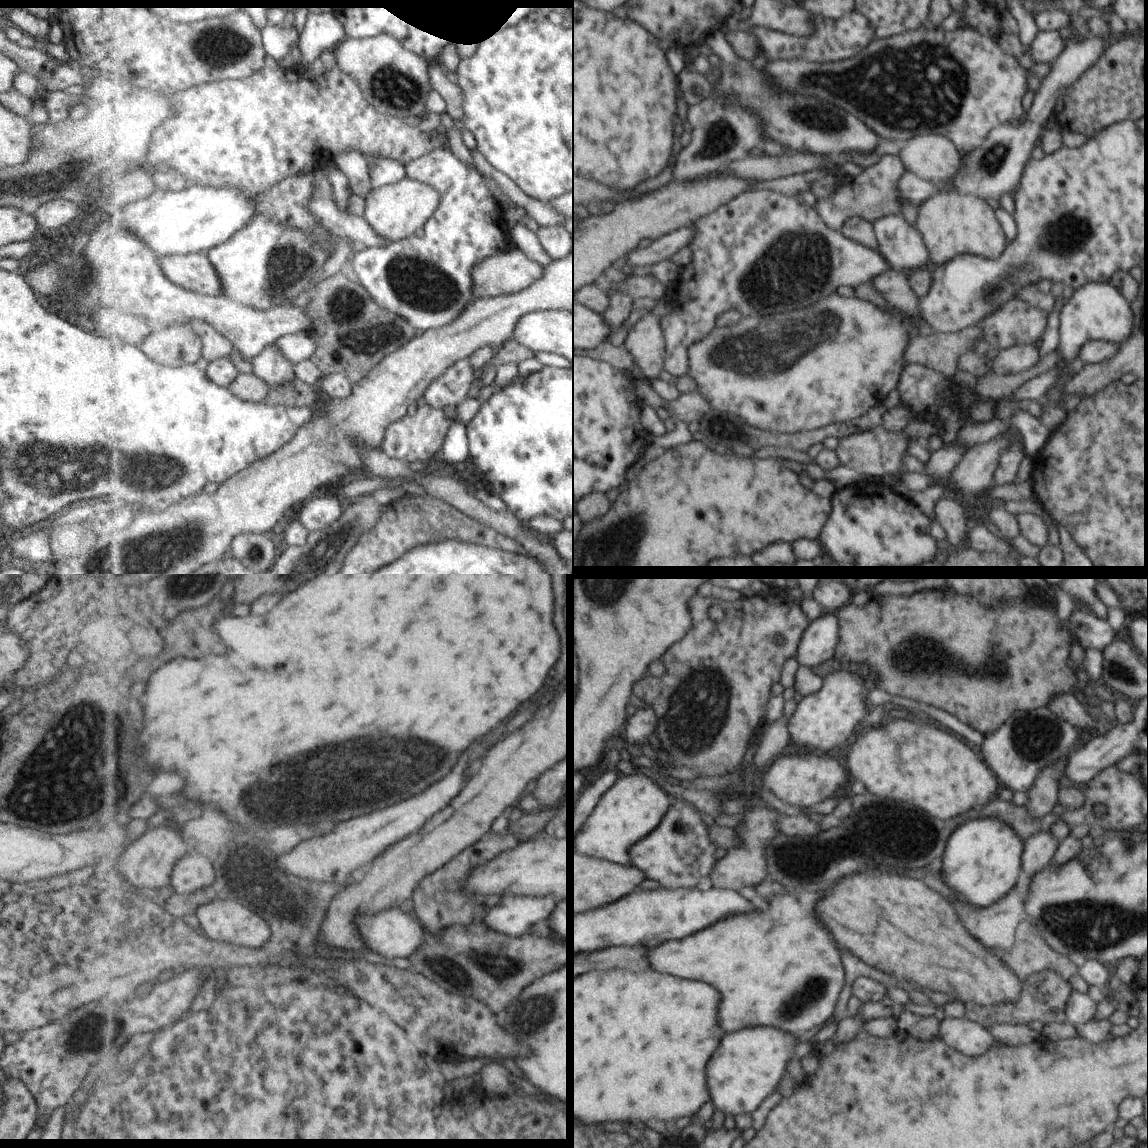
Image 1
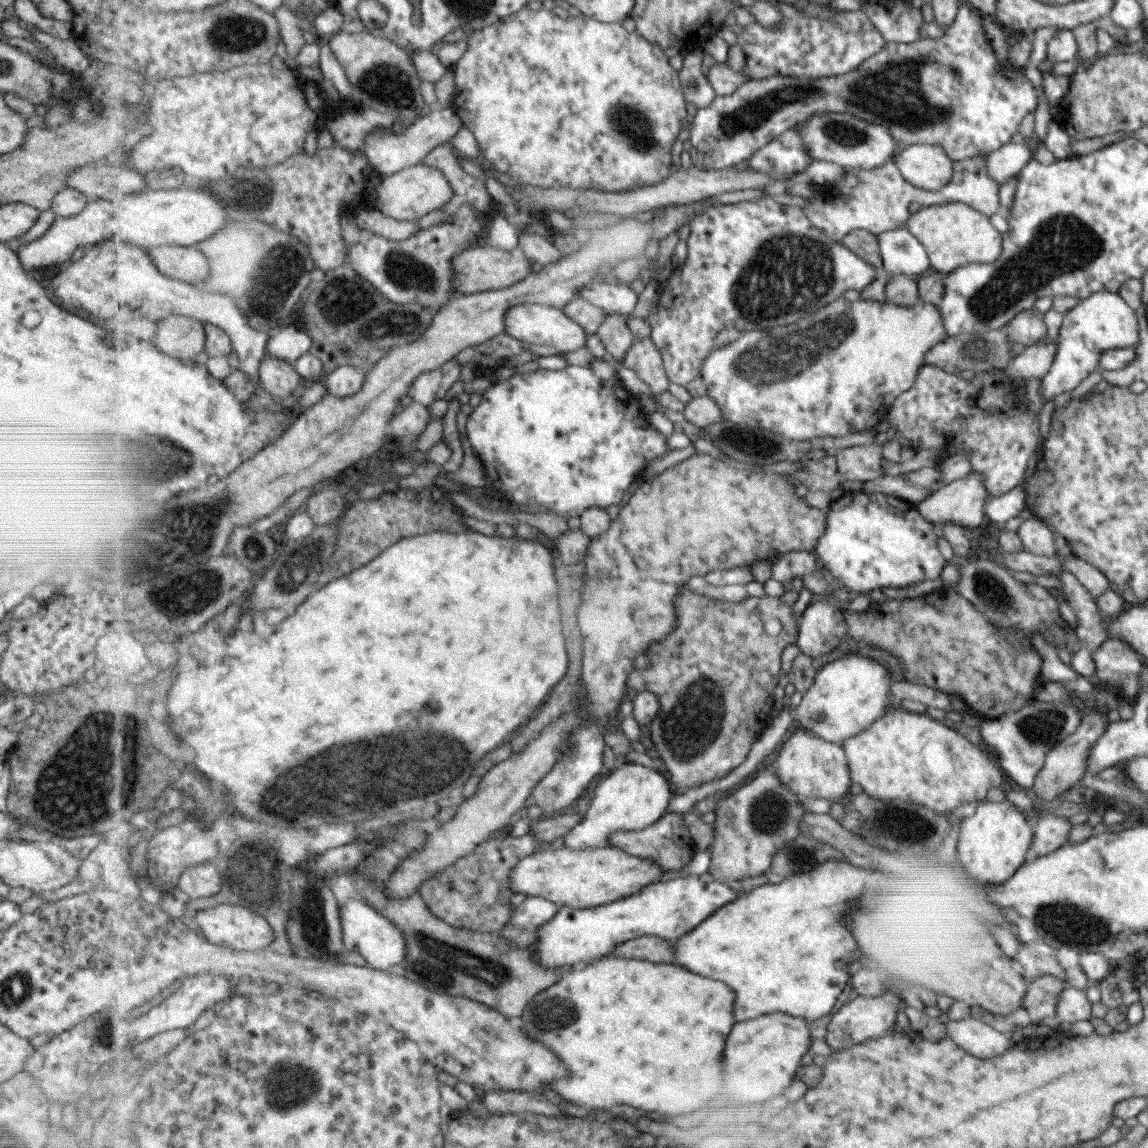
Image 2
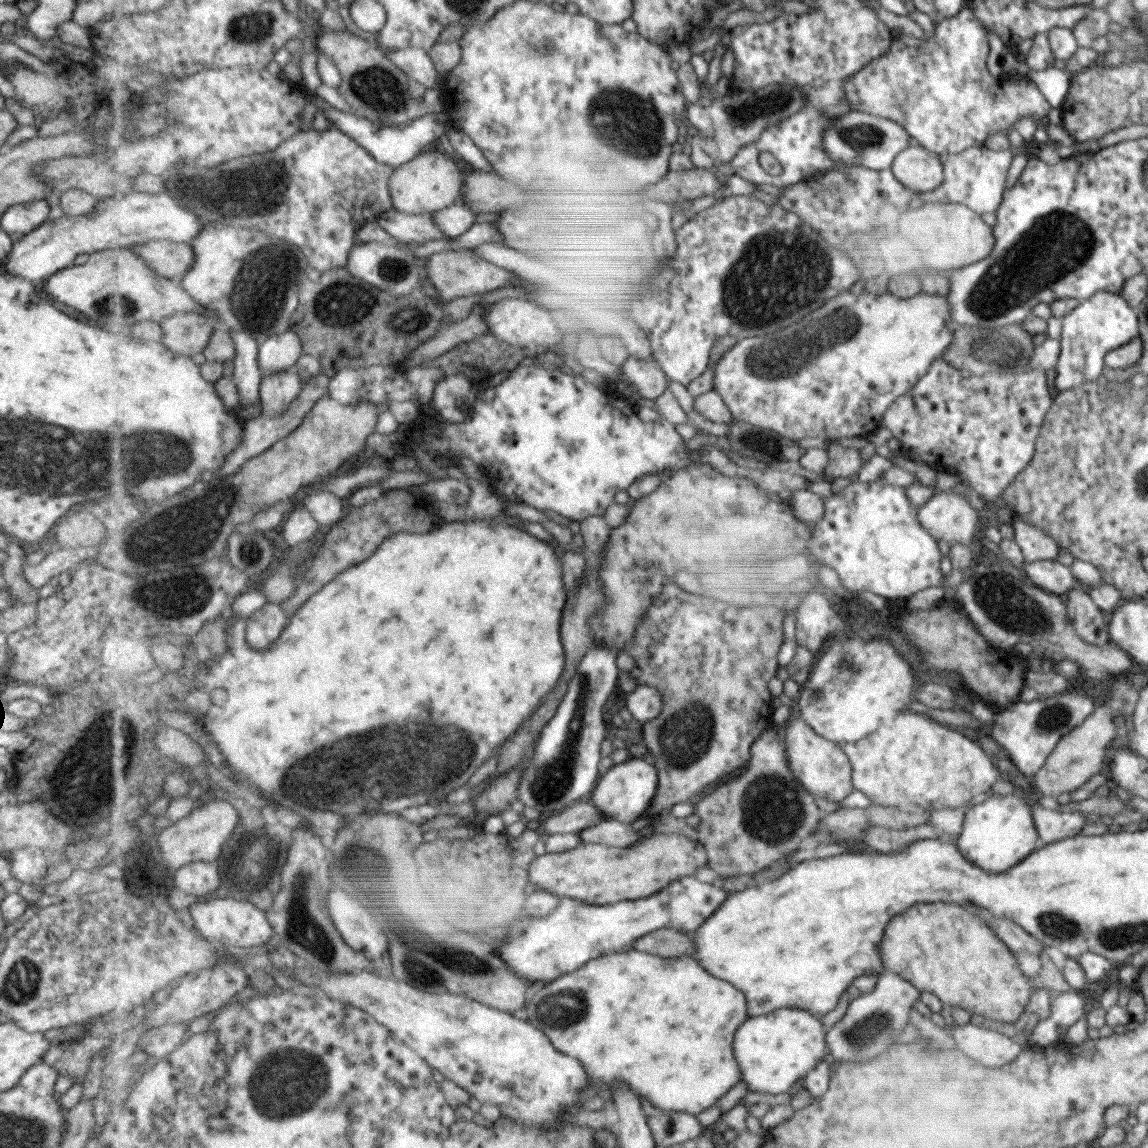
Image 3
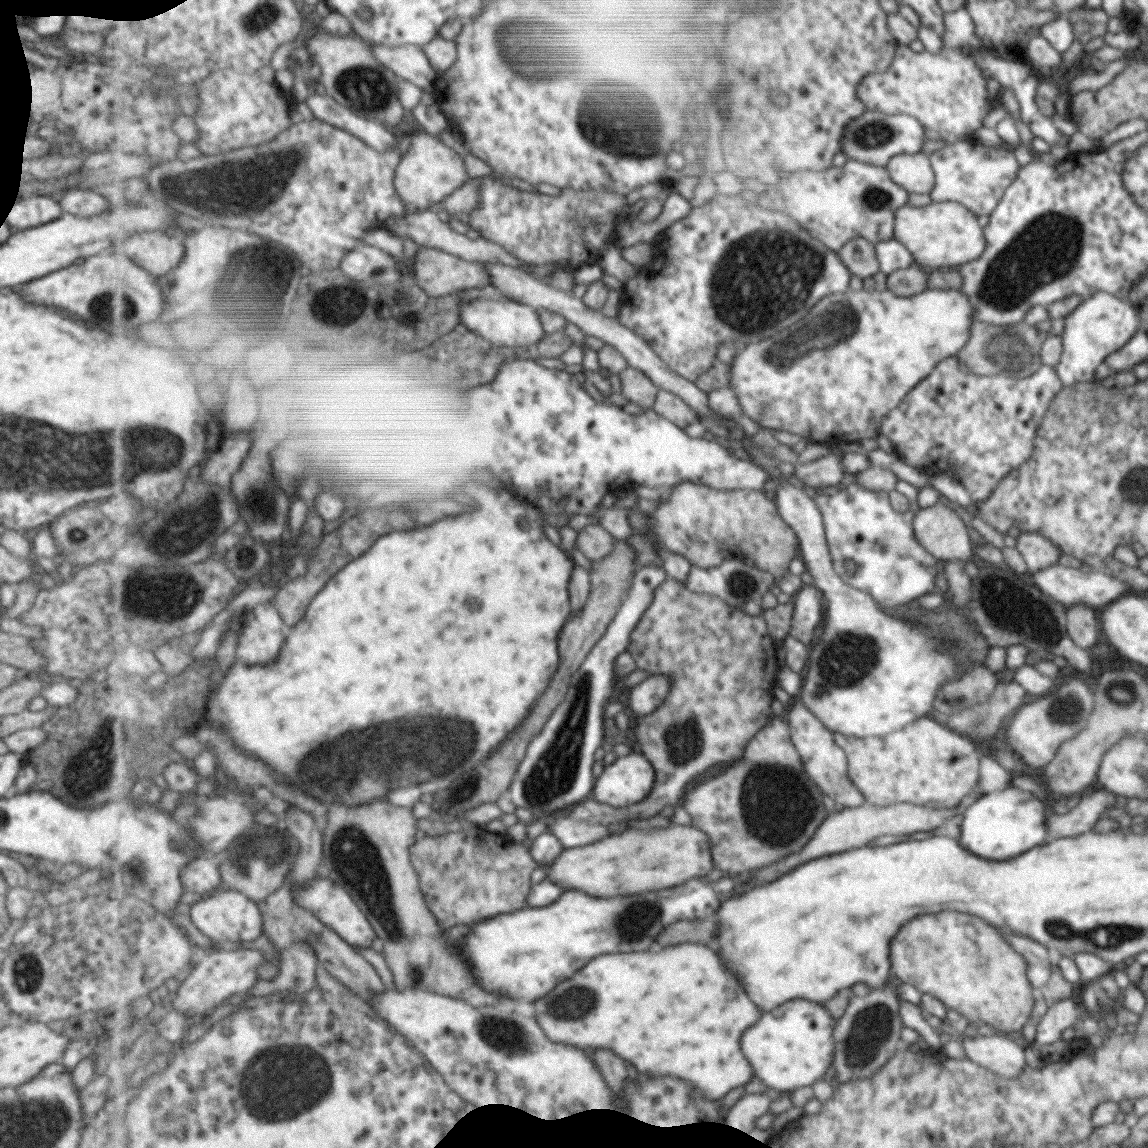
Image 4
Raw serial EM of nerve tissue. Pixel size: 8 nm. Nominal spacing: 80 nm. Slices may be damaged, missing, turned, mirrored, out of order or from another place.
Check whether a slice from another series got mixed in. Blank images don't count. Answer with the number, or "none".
none

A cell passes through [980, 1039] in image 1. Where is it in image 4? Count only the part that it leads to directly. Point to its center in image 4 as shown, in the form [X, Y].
[999, 1055]

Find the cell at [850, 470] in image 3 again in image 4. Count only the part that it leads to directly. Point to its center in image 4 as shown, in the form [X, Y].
[825, 474]

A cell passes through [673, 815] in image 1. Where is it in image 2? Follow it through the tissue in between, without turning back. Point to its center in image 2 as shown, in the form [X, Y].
[669, 842]

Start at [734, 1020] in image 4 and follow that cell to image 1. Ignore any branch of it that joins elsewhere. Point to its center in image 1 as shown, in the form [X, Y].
[613, 1046]

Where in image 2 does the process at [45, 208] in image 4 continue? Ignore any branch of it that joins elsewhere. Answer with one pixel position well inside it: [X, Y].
[10, 221]

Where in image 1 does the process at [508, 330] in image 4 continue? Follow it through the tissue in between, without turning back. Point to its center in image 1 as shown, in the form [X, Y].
[562, 333]

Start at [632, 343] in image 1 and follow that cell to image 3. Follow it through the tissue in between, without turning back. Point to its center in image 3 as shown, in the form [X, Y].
[647, 378]

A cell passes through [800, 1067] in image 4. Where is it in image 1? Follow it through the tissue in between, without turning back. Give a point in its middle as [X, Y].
[749, 1065]

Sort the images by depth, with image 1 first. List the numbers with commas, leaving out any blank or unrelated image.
1, 2, 3, 4

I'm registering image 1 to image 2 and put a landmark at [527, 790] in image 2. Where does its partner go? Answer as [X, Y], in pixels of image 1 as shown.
[518, 780]

